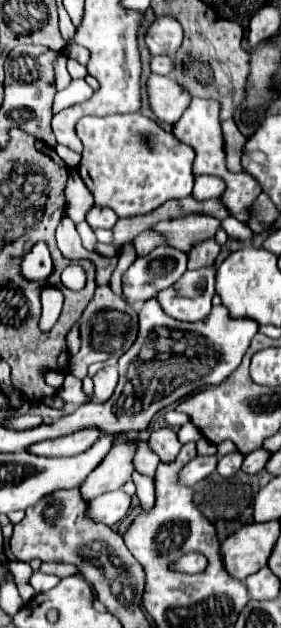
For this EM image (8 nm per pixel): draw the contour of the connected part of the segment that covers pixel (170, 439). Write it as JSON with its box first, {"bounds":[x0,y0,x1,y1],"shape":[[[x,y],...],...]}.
{"bounds":[149,427,181,463],"shape":[[[171,427],[153,431],[151,437],[149,437],[149,447],[151,447],[151,451],[159,457],[161,463],[171,463],[171,461],[175,461],[175,457],[177,457],[179,451],[181,451],[179,439],[175,437],[175,431],[173,431]]]}

